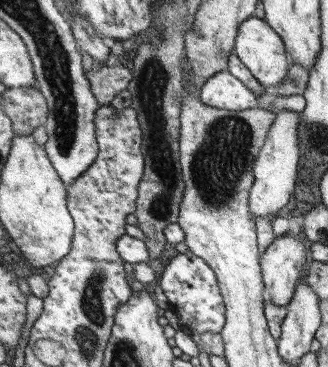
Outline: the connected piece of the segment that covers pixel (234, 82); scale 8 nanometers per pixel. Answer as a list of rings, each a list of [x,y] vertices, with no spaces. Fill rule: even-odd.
[[[228,70],[215,73],[199,88],[199,99],[210,107],[228,111],[244,111],[256,108],[258,99],[251,88]]]

